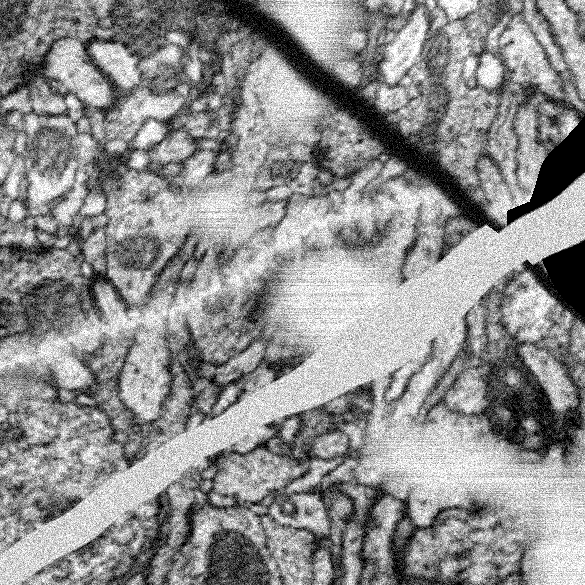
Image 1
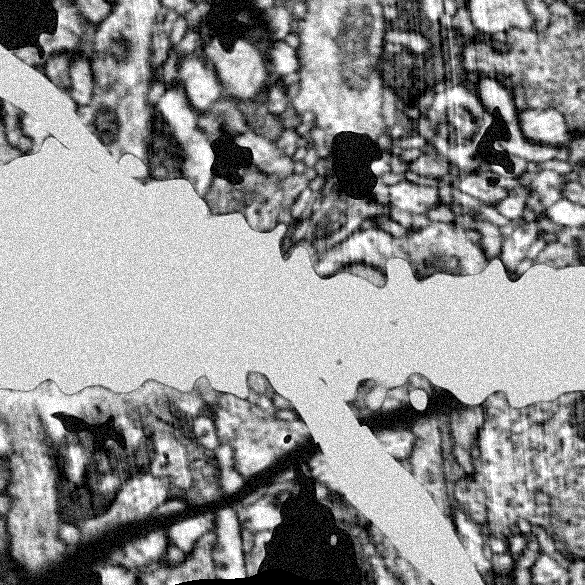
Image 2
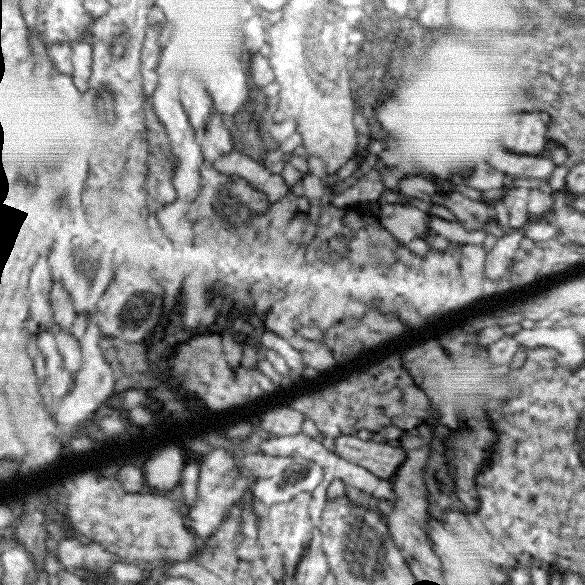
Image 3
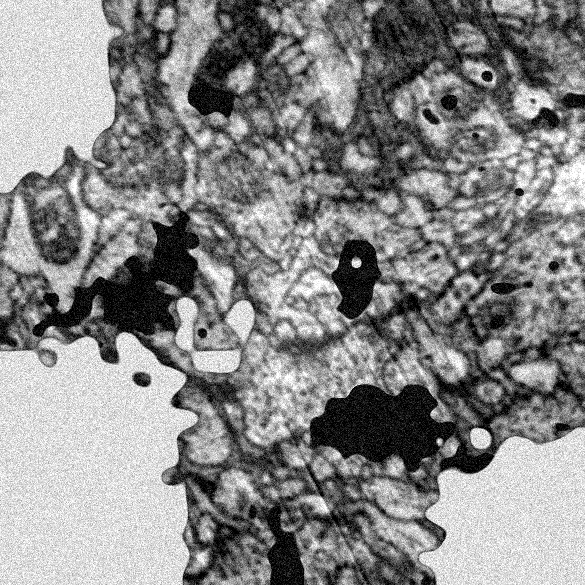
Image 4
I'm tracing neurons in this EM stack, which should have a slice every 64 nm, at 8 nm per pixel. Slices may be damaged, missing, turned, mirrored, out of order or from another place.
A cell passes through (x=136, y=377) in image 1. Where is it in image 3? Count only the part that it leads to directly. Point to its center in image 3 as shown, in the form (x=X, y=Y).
(x=422, y=354)

